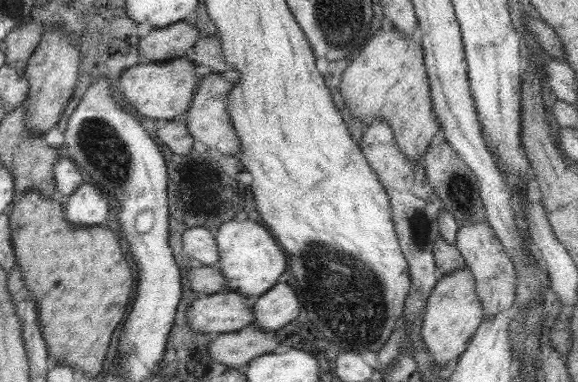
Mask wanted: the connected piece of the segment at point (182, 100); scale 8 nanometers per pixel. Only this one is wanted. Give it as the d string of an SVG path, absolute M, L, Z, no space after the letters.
M186 57L136 64L120 75L116 91L126 99L138 118L170 121L179 114L184 115L188 109L198 79L194 68Z

